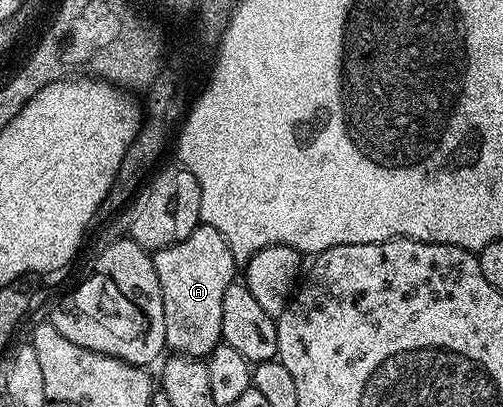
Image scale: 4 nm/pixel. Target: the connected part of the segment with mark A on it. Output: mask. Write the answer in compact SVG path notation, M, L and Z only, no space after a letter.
M200 224L189 236L185 236L185 240L181 240L177 244L167 246L163 250L156 250L153 254L155 260L155 271L157 272L157 280L161 284L161 300L165 304L165 340L167 341L166 349L175 354L186 354L188 358L206 359L208 355L214 352L216 346L221 342L223 333L221 332L221 300L225 300L225 288L229 288L231 283L236 281L237 263L234 254L231 253L229 244L225 240L225 236L221 236L221 232L217 232L217 228L212 226L204 226Z

